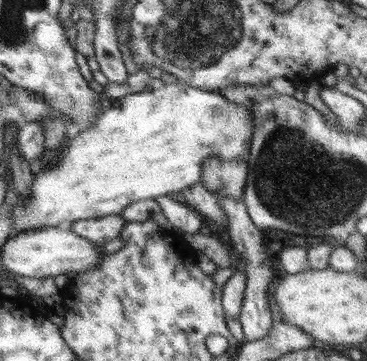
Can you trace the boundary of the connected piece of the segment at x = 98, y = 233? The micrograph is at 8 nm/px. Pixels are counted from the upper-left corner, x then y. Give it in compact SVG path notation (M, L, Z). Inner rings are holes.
M114 214L99 219L86 219L66 223L65 227L78 234L78 237L86 238L88 241L102 246L104 243L120 236L122 227L126 223L127 220L125 218L122 218L119 214Z

